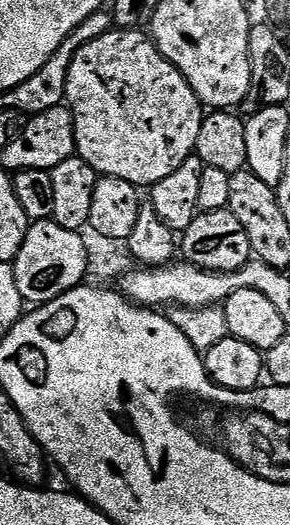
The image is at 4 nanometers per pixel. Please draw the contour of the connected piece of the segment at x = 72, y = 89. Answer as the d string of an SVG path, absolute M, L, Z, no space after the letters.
M112 29L105 32L101 37L89 41L89 45L85 45L81 49L81 53L77 53L77 57L73 57L73 65L69 65L69 81L67 82L65 103L75 119L75 149L78 158L84 159L95 170L96 175L109 179L129 181L134 183L139 189L150 188L157 181L169 177L169 173L173 173L173 169L177 169L186 159L195 154L197 133L201 133L201 125L203 124L203 116L205 114L205 108L200 103L197 93L193 93L189 81L185 81L183 74L159 52L150 34L144 33L142 30L125 31L122 29Z

